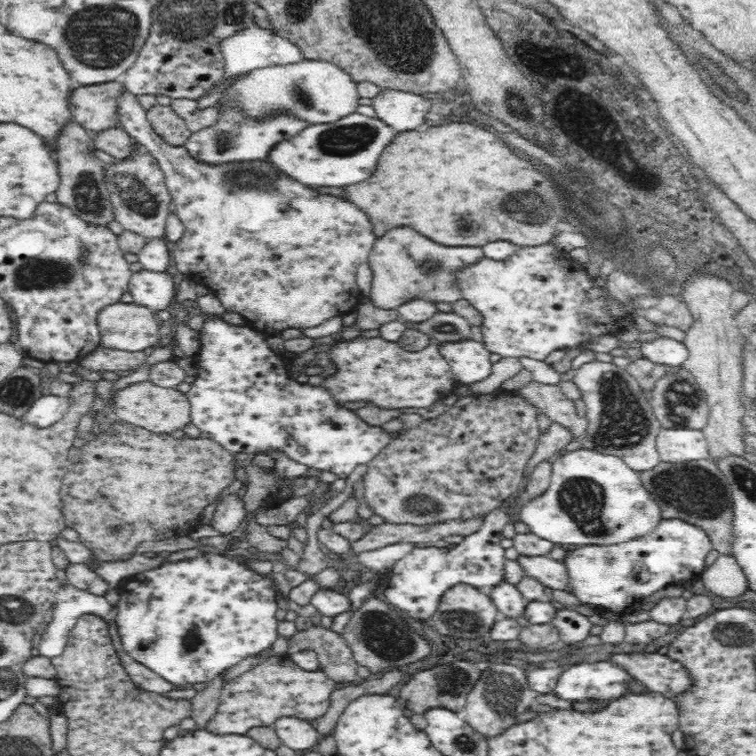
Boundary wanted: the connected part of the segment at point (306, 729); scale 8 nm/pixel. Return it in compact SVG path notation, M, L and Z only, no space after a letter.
M294 717L281 718L272 726L281 744L292 748L295 751L305 751L313 748L319 739L319 734L314 727L302 719Z

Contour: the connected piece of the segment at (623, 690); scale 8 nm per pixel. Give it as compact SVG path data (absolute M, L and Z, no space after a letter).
M613 659L604 660L592 663L577 663L571 665L566 670L561 672L560 678L558 679L557 686L555 687L554 693L558 698L562 700L567 700L568 702L618 702L621 701L626 696L630 696L632 693L632 684L636 684L634 679L638 681L635 676L633 676L632 671L624 665L624 663L615 662Z

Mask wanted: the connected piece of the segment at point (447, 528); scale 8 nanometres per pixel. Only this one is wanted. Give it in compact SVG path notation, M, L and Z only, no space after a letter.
M484 514L470 518L448 518L432 524L388 522L374 525L360 540L352 542L354 554L377 550L396 543L412 543L415 546L433 544L445 536L468 536L477 531L484 522Z

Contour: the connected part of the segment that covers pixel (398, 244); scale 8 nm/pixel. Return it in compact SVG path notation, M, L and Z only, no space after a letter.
M400 226L400 228L392 228L388 230L384 236L376 238L370 254L368 254L367 262L372 269L373 279L371 282L371 294L369 297L378 308L390 310L390 308L398 308L400 304L406 304L410 300L428 300L428 302L436 304L437 302L456 302L463 298L461 285L458 286L456 274L462 270L472 268L478 261L484 258L483 249L478 246L442 246L432 242L430 238L418 234L414 228L410 226Z

